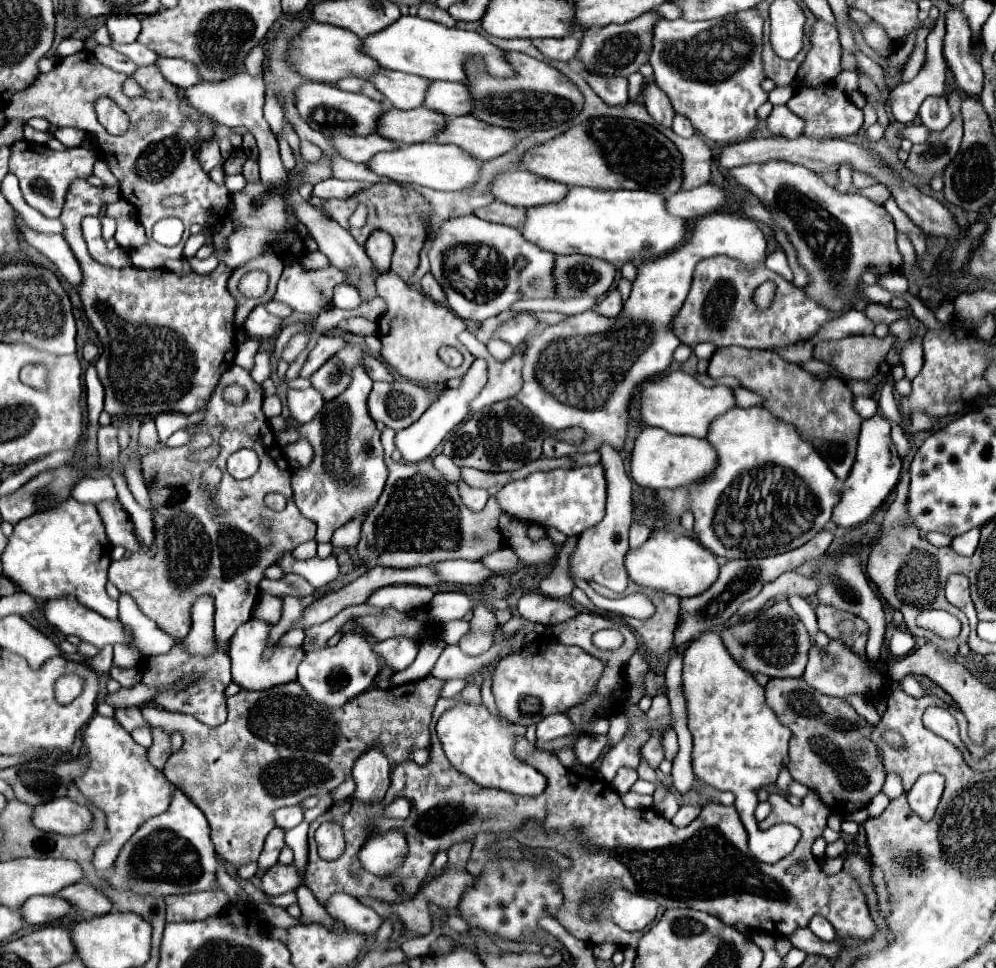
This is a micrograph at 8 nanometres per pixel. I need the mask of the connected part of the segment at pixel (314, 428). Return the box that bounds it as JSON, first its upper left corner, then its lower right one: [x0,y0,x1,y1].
[276,364,388,542]

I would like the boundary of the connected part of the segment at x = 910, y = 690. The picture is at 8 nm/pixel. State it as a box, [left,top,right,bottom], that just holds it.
[900,675,925,698]

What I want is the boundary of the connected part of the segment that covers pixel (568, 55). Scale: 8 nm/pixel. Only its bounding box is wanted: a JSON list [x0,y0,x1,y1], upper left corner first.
[532,38,580,62]

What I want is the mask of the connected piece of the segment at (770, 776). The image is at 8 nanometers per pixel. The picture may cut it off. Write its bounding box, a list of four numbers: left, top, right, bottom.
[684,632,801,864]

